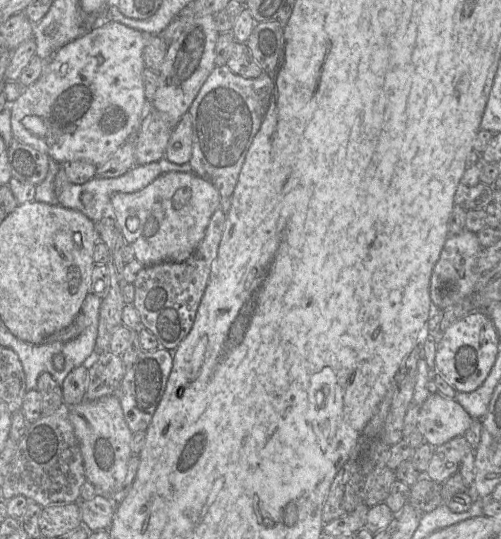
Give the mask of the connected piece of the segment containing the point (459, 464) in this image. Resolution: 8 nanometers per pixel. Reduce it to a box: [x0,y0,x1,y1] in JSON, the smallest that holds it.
[423,436,480,501]

